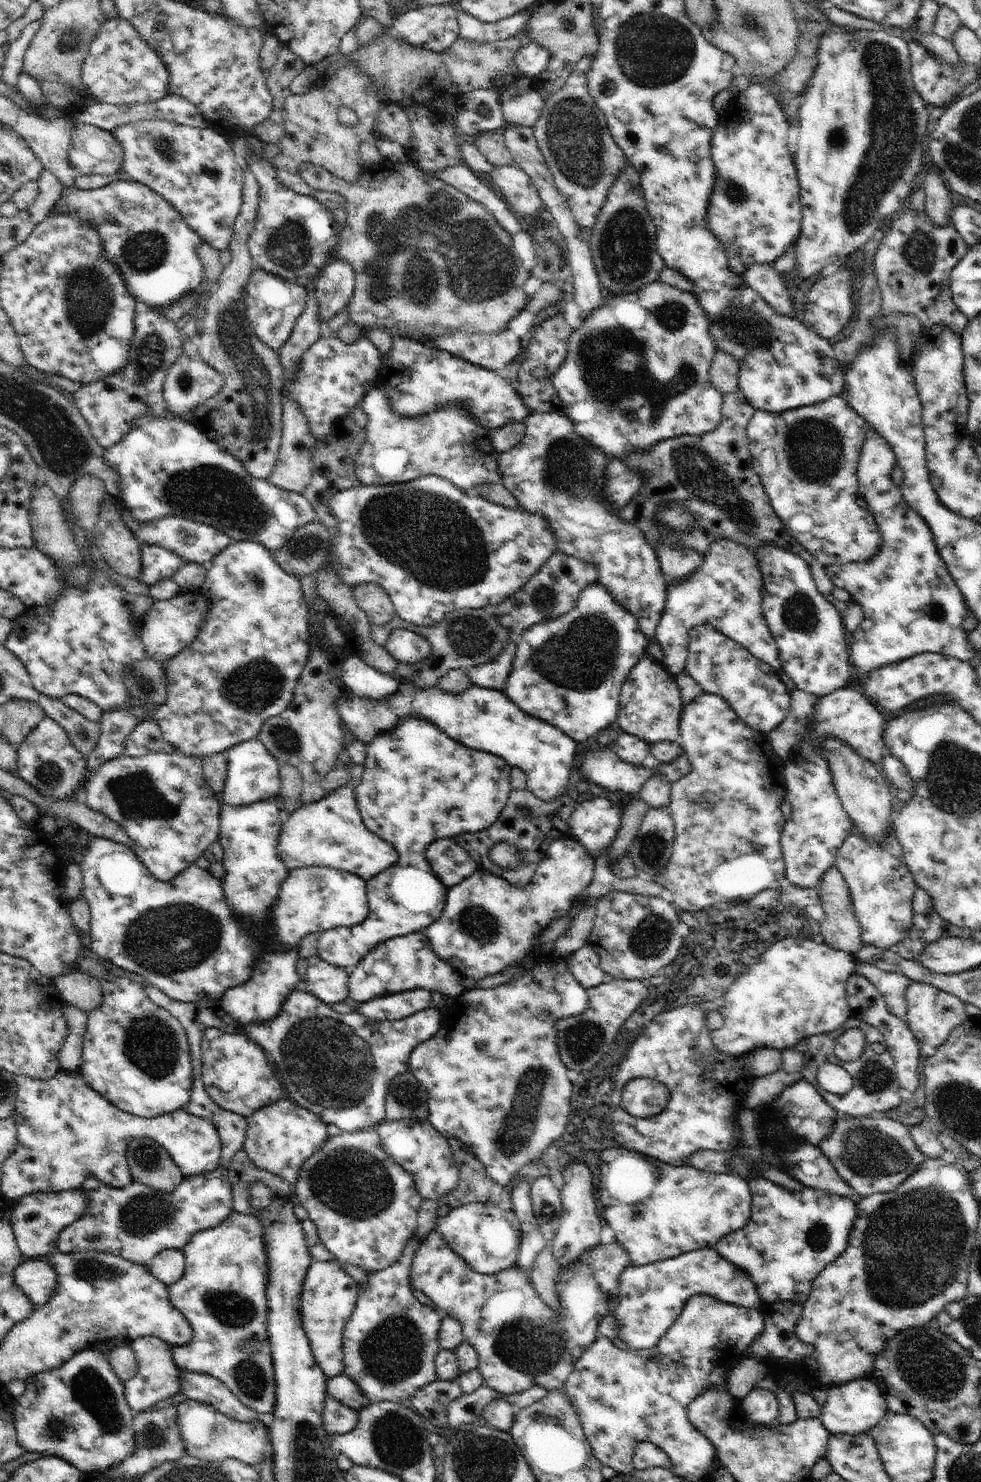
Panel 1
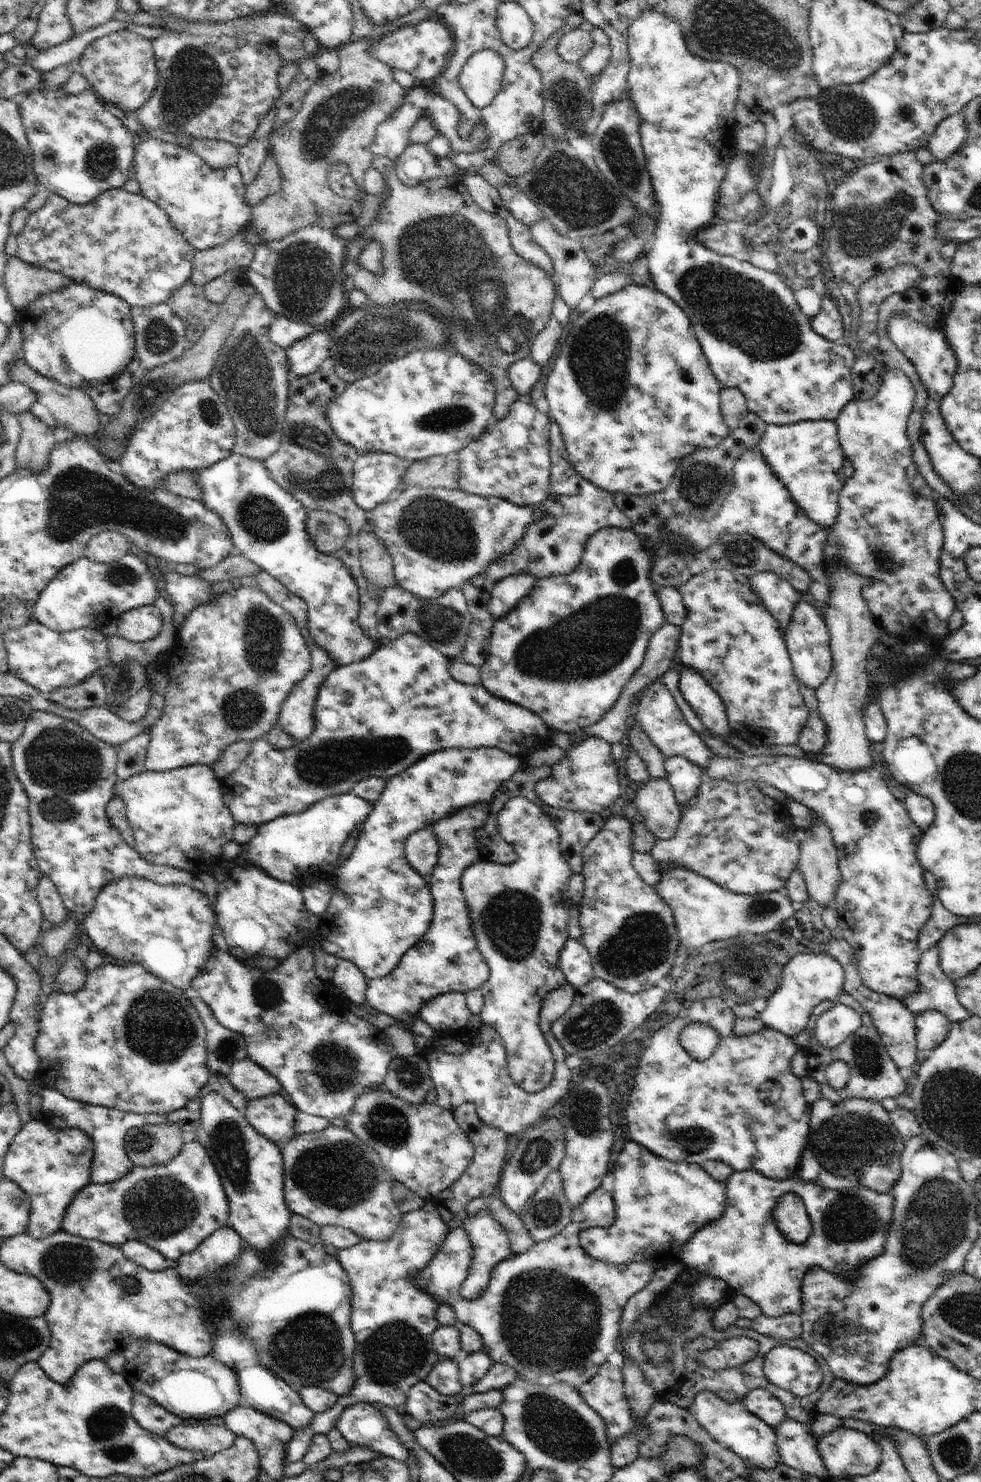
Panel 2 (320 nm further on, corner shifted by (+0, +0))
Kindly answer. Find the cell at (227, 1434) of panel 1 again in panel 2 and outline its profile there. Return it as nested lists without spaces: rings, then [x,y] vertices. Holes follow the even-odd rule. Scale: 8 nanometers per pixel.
[[[207,1422],[200,1426],[185,1426],[180,1423],[165,1434],[165,1439],[174,1446],[189,1451],[200,1451],[206,1457],[230,1448],[236,1437],[224,1425],[211,1425]]]

